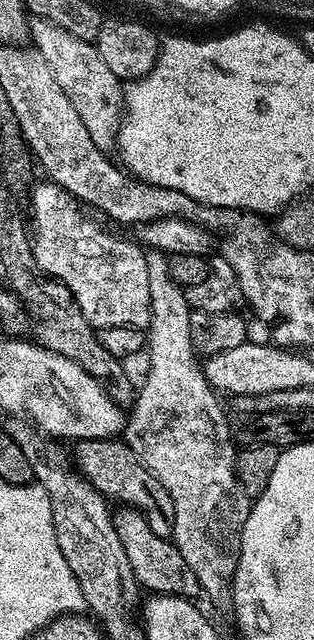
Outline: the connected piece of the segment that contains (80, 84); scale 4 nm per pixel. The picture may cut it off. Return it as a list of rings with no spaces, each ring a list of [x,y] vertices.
[[[33,20],[30,41],[42,59],[46,59],[50,71],[54,71],[54,80],[62,86],[62,92],[70,99],[70,103],[74,103],[74,111],[78,111],[82,123],[86,123],[86,131],[90,131],[90,139],[94,139],[94,147],[111,154],[117,148],[120,123],[125,114],[120,78],[114,75],[114,71],[110,71],[110,67],[106,67],[93,42],[78,39],[54,23]]]

